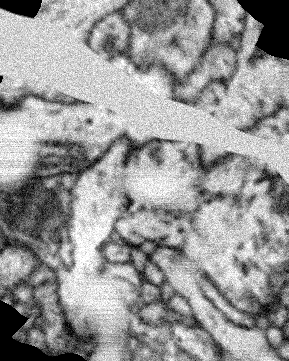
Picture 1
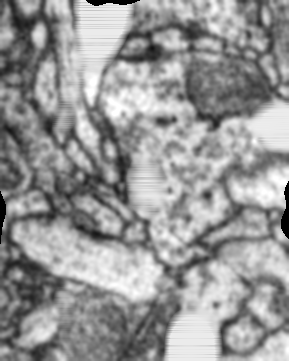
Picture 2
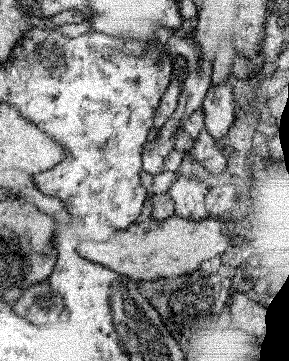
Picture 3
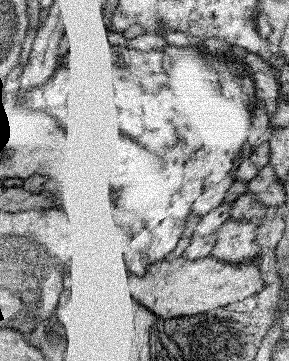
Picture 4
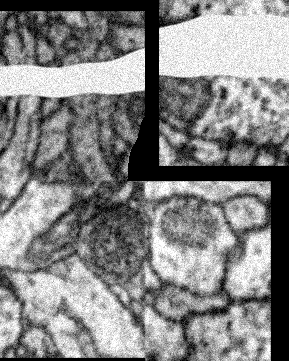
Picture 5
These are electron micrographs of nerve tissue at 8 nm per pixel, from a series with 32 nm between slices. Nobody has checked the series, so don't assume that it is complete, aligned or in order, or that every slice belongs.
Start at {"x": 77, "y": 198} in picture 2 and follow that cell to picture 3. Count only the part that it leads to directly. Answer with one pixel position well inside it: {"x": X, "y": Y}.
{"x": 187, "y": 195}

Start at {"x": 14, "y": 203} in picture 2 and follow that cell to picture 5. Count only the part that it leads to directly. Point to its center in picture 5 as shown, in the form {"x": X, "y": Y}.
{"x": 126, "y": 37}

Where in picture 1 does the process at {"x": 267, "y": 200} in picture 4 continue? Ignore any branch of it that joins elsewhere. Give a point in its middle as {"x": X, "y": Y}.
{"x": 154, "y": 312}

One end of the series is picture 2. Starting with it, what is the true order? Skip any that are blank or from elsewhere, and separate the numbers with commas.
2, 5, 1, 3, 4

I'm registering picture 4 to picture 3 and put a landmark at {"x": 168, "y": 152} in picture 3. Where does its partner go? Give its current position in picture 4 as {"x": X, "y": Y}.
{"x": 228, "y": 188}

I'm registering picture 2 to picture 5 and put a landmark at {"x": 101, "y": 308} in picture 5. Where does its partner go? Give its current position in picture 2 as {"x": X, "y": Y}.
{"x": 84, "y": 263}

